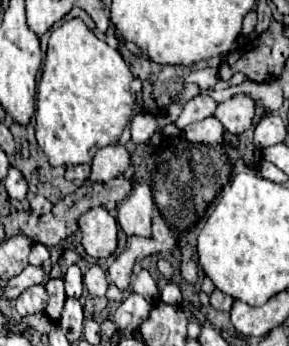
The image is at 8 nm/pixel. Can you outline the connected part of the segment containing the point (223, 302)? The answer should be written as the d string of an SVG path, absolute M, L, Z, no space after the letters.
M215 290L213 294L211 294L211 306L215 308L215 310L231 310L231 304L233 304L233 298L231 296L227 296L227 294L223 294L223 292L219 292L219 290Z

